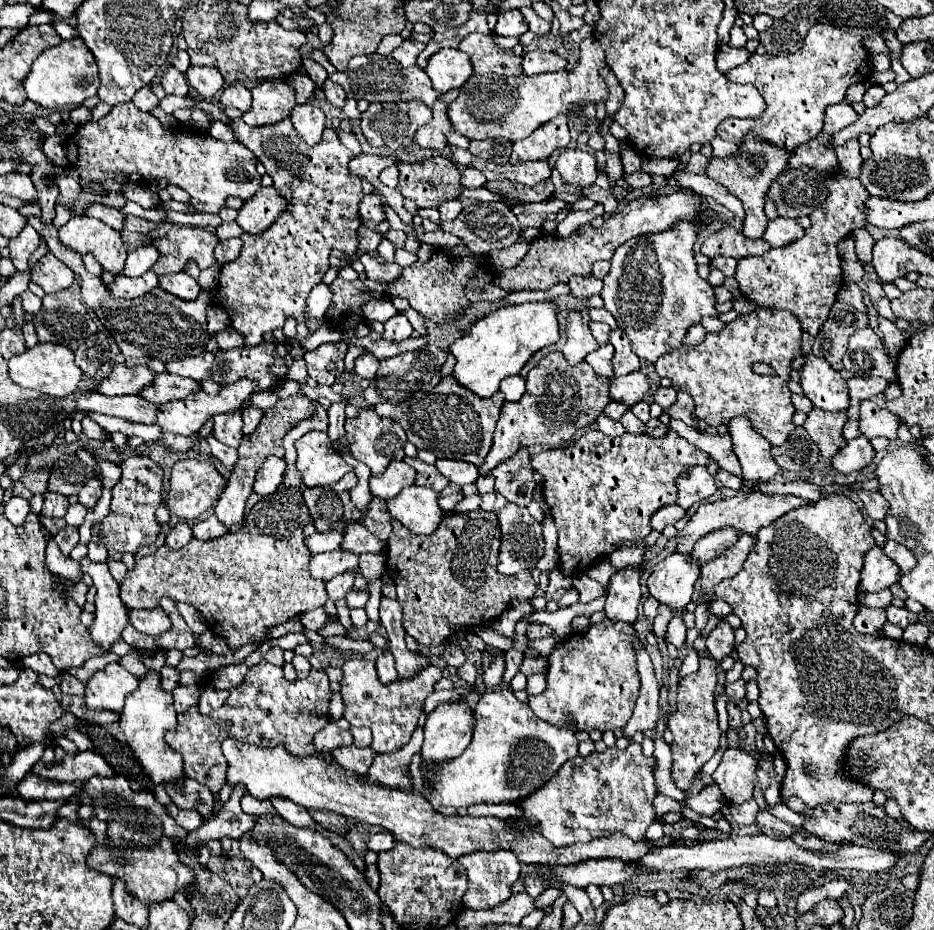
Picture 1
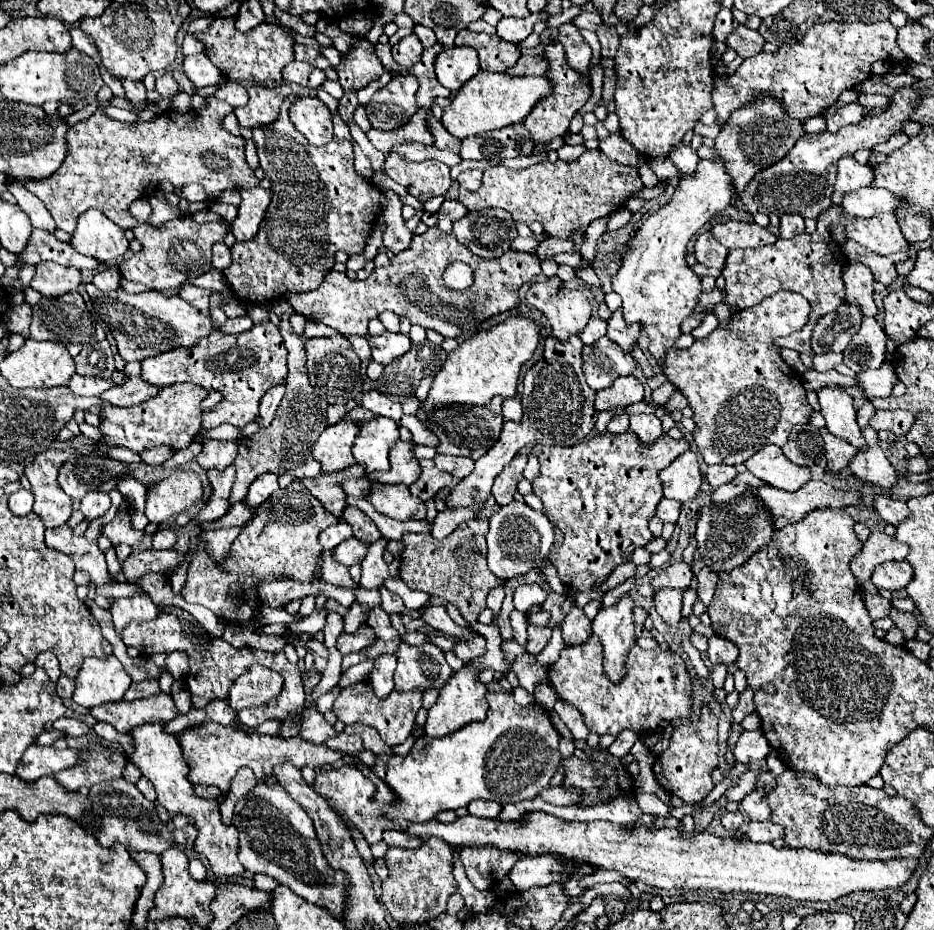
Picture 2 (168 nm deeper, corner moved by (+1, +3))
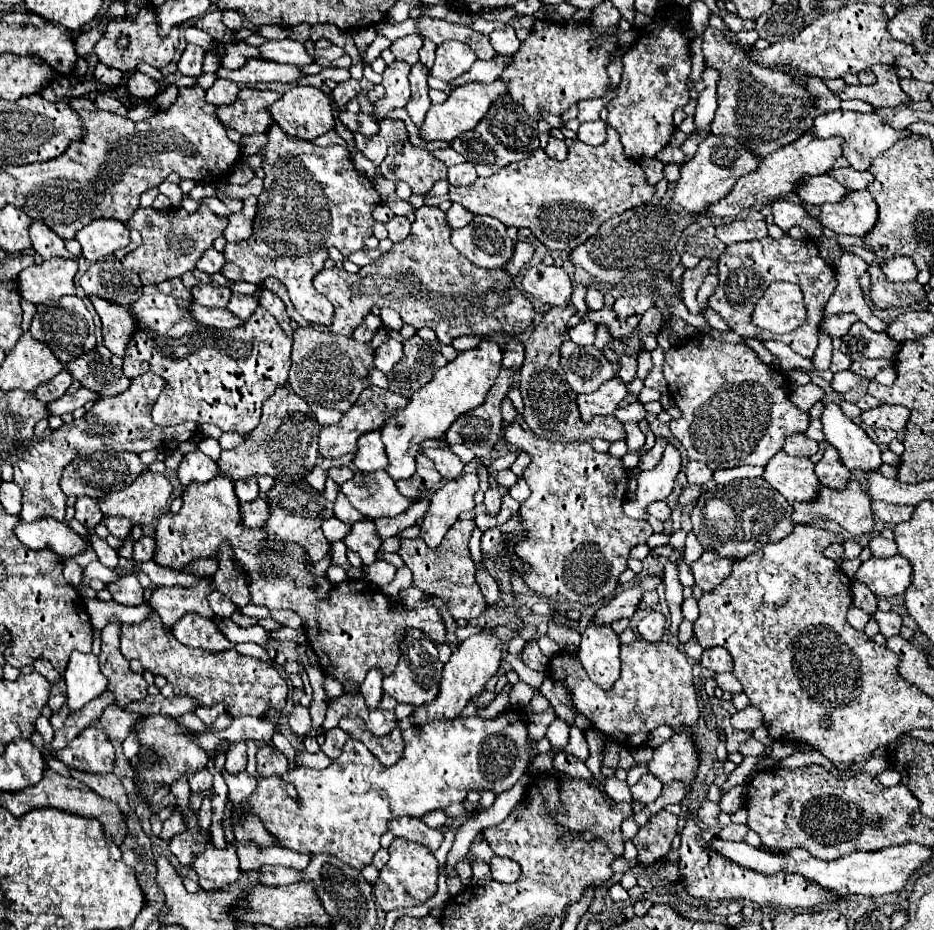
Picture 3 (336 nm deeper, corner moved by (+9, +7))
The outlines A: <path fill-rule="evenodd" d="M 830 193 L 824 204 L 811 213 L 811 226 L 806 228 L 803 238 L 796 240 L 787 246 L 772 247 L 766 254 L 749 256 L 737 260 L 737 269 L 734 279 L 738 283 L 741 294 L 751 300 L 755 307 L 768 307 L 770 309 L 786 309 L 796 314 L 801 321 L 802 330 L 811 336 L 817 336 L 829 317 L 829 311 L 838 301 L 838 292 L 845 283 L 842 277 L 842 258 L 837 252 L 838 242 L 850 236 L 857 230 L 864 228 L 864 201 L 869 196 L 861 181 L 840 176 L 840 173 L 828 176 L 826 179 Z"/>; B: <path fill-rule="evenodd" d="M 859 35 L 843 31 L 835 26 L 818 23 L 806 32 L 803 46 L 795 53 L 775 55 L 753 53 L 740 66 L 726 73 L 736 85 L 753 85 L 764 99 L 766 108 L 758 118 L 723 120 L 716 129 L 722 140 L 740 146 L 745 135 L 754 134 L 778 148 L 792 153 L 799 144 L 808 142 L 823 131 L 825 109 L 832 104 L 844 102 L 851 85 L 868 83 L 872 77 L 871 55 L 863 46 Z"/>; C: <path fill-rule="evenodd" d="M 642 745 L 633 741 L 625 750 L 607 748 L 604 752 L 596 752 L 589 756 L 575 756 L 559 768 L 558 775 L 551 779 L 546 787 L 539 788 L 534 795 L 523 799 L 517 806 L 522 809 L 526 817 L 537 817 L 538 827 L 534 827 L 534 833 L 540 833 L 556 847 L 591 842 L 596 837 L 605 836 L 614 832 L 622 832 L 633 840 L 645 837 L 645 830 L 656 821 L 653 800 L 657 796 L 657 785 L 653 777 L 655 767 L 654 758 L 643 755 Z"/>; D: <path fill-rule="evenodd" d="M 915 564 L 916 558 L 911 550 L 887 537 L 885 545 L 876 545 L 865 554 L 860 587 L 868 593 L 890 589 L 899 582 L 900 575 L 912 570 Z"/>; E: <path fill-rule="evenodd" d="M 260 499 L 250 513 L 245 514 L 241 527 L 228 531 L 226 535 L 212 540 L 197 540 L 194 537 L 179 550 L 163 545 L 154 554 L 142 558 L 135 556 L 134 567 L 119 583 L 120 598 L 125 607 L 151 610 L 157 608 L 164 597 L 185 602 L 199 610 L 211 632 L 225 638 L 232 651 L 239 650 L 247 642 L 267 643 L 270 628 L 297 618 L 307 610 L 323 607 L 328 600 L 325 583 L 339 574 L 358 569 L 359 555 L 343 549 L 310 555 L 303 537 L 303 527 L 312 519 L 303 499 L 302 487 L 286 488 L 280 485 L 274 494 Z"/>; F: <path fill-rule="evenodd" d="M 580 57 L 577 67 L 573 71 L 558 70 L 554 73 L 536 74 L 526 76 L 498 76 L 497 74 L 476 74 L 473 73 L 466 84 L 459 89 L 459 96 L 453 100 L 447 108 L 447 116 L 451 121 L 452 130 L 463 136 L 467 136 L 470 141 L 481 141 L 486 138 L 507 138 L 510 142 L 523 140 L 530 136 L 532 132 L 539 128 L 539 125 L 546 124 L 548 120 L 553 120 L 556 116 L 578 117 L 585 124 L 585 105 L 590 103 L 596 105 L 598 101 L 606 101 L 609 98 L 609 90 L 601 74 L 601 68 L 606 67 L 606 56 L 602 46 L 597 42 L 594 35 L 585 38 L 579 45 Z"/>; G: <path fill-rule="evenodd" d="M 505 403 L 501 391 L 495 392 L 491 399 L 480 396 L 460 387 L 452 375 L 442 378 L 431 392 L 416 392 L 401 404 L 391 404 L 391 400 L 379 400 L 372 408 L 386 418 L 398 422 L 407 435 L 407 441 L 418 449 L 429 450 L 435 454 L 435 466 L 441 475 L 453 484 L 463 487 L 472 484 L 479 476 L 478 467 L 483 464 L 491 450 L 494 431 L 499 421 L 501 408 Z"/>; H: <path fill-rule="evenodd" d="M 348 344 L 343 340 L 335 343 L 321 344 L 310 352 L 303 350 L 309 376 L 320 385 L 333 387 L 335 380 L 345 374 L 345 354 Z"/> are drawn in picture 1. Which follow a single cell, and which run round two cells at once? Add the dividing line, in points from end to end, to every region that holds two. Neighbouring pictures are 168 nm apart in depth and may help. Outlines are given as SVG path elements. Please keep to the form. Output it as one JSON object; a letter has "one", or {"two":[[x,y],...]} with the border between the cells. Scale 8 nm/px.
{"A":"one","B":"one","C":"one","D":{"two":[[882,547],[882,552],[898,565],[901,574]]},"E":{"two":[[311,555],[308,569],[315,578],[320,579],[324,583]]},"F":"one","G":{"two":[[438,459],[442,457],[463,459],[477,467]]},"H":"one"}

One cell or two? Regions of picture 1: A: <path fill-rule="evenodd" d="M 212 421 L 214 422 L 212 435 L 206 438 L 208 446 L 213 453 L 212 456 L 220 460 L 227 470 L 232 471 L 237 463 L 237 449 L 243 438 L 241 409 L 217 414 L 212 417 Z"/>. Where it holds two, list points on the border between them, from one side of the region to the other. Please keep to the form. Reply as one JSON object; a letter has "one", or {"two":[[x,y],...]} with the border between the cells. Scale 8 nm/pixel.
{"A":{"two":[[212,435],[220,442],[236,449]]}}

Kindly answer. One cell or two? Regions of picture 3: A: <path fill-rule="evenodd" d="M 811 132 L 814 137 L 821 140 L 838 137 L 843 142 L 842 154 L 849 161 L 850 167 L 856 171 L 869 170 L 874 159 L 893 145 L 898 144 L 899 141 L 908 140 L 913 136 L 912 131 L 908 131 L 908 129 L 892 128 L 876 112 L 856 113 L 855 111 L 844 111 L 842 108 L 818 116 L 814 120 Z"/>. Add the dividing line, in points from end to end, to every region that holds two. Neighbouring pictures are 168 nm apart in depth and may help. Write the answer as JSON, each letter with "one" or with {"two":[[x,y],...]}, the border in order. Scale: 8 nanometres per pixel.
{"A":"one"}

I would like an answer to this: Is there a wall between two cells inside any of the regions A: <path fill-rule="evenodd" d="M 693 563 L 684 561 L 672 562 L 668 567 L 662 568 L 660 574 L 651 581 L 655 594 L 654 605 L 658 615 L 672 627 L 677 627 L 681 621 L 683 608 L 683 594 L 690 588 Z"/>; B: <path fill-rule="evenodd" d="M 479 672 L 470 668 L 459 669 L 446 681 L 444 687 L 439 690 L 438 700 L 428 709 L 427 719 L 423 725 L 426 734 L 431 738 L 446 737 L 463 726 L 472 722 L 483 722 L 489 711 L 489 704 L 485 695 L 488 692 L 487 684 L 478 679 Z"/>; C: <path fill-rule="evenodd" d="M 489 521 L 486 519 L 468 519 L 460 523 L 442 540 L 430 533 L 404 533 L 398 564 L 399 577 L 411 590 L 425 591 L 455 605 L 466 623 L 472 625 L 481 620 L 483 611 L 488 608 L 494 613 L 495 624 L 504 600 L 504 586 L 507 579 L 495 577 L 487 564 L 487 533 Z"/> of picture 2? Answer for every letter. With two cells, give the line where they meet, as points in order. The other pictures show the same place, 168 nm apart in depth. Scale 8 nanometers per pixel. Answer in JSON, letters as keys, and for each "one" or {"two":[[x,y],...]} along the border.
{"A":{"two":[[684,590],[682,588],[663,587],[654,591]]},"B":"one","C":{"two":[[503,586],[496,586],[485,597],[485,605],[487,607]]}}

